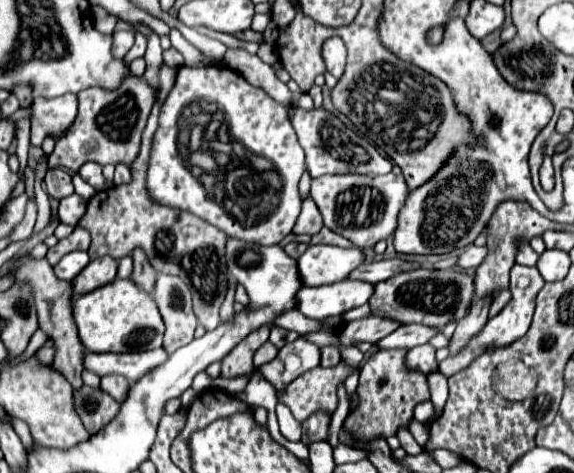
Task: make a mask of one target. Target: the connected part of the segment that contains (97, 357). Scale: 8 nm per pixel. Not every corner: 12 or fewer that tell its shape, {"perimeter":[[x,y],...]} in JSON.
{"perimeter":[[164,349],[86,353],[96,375],[124,375],[130,383],[164,363]]}

